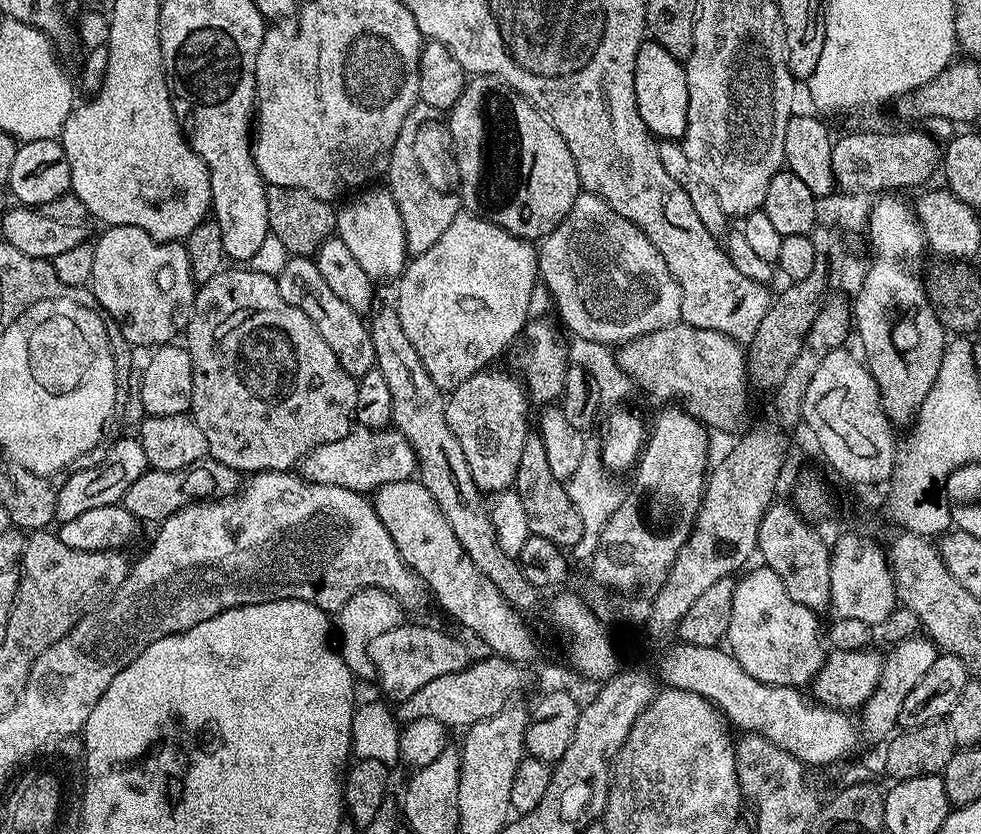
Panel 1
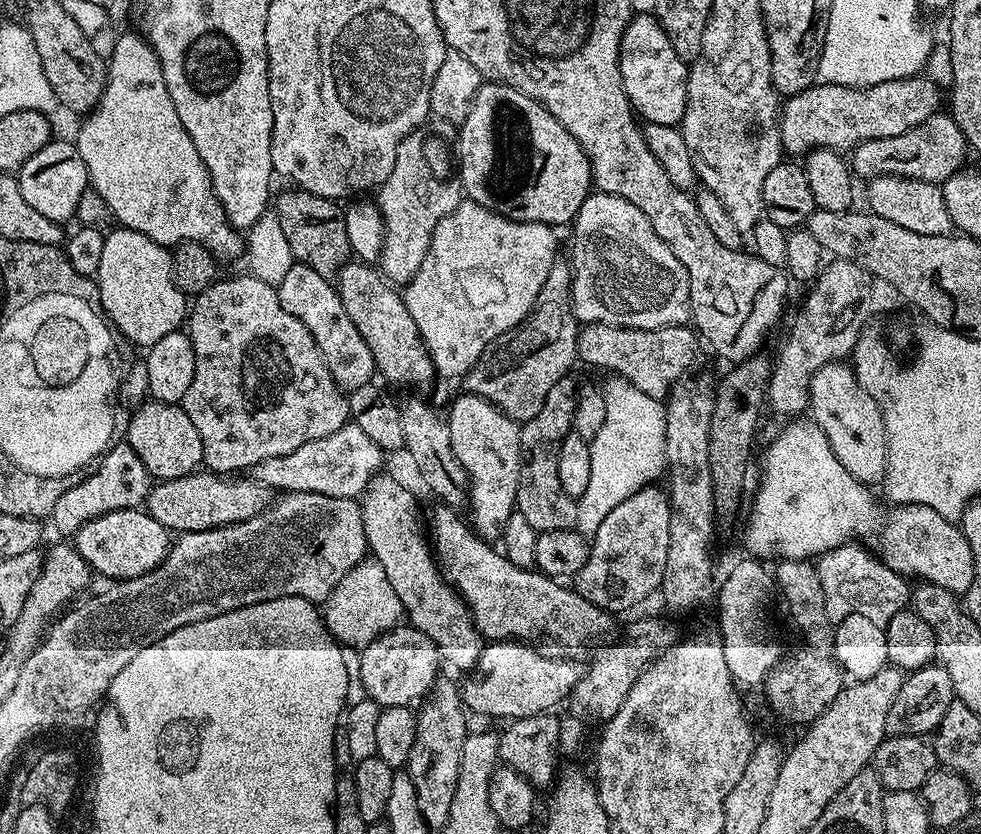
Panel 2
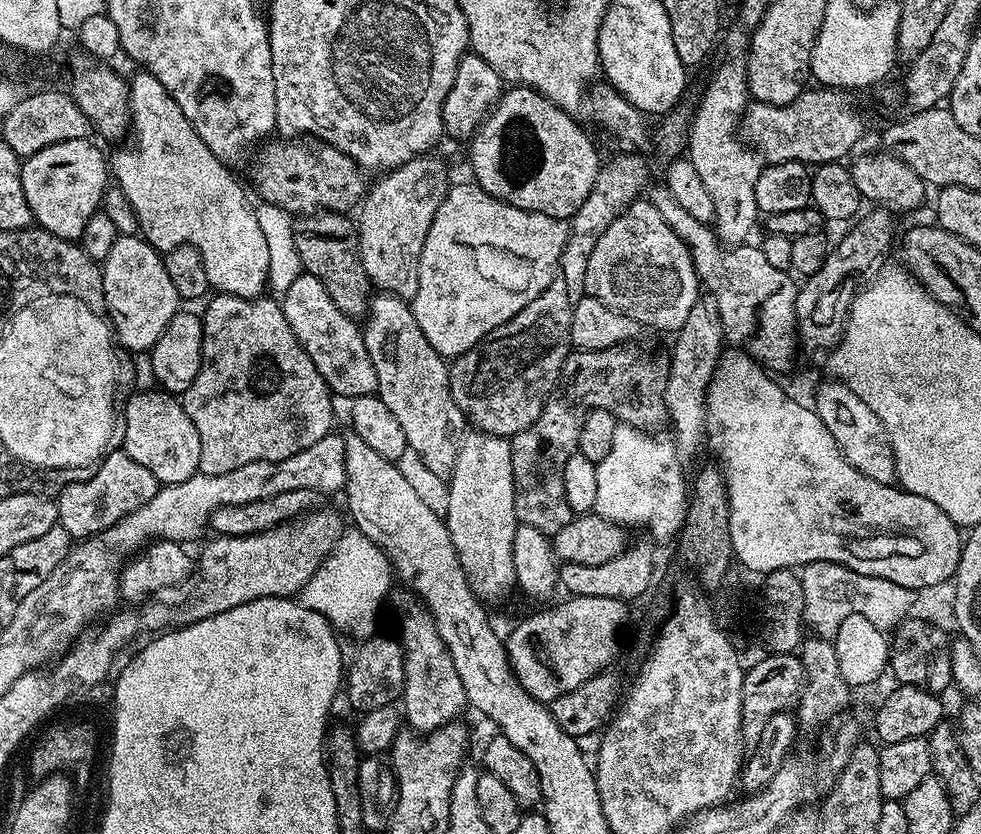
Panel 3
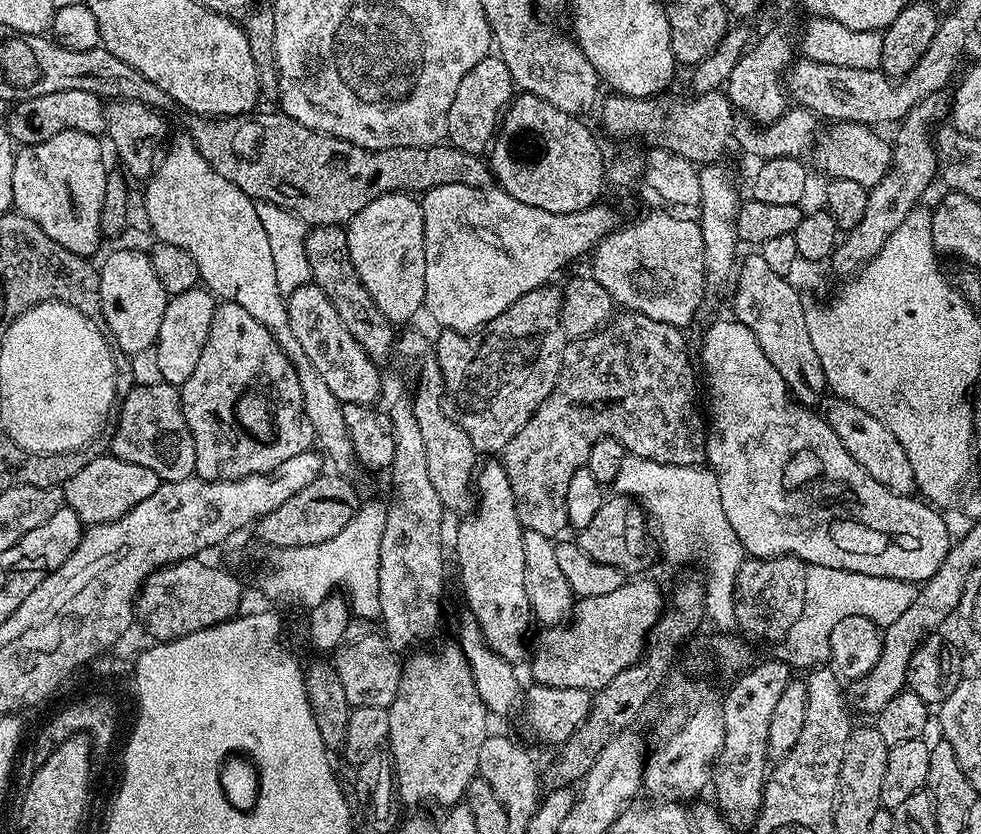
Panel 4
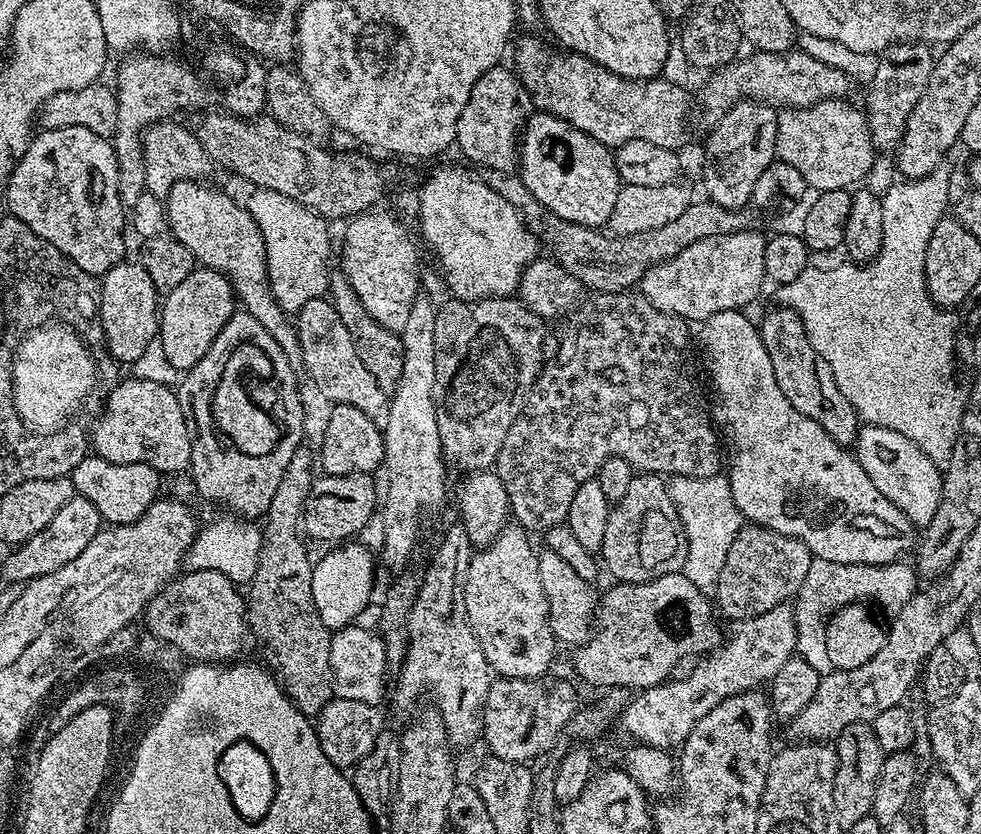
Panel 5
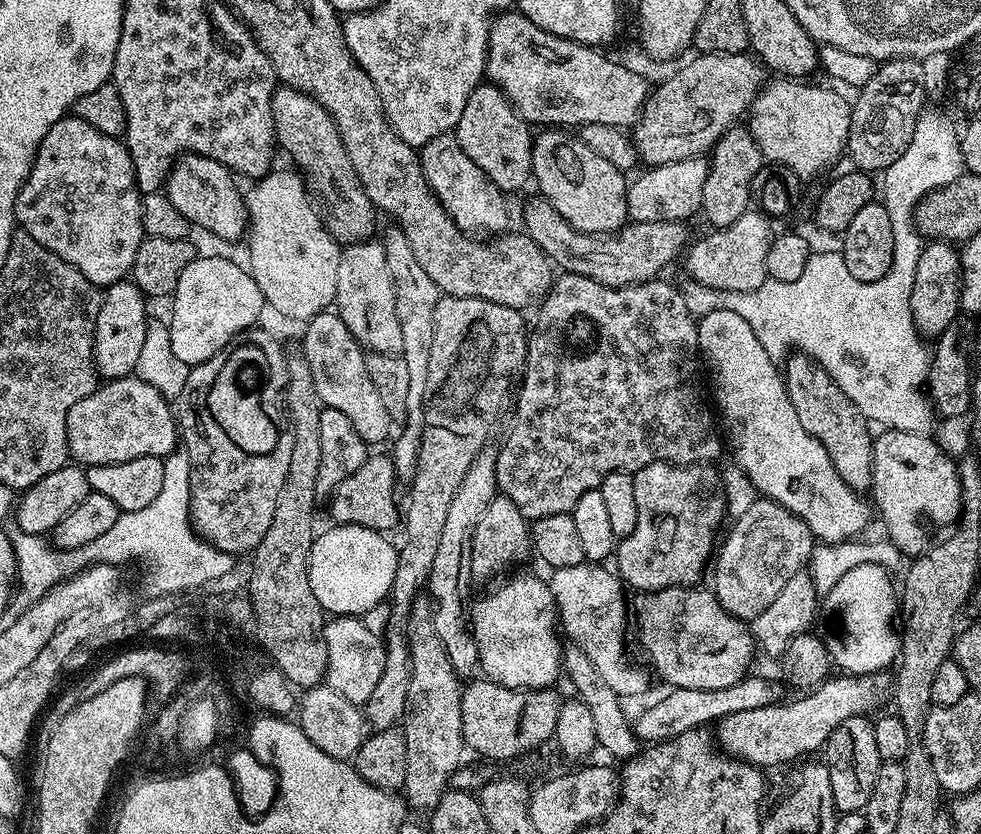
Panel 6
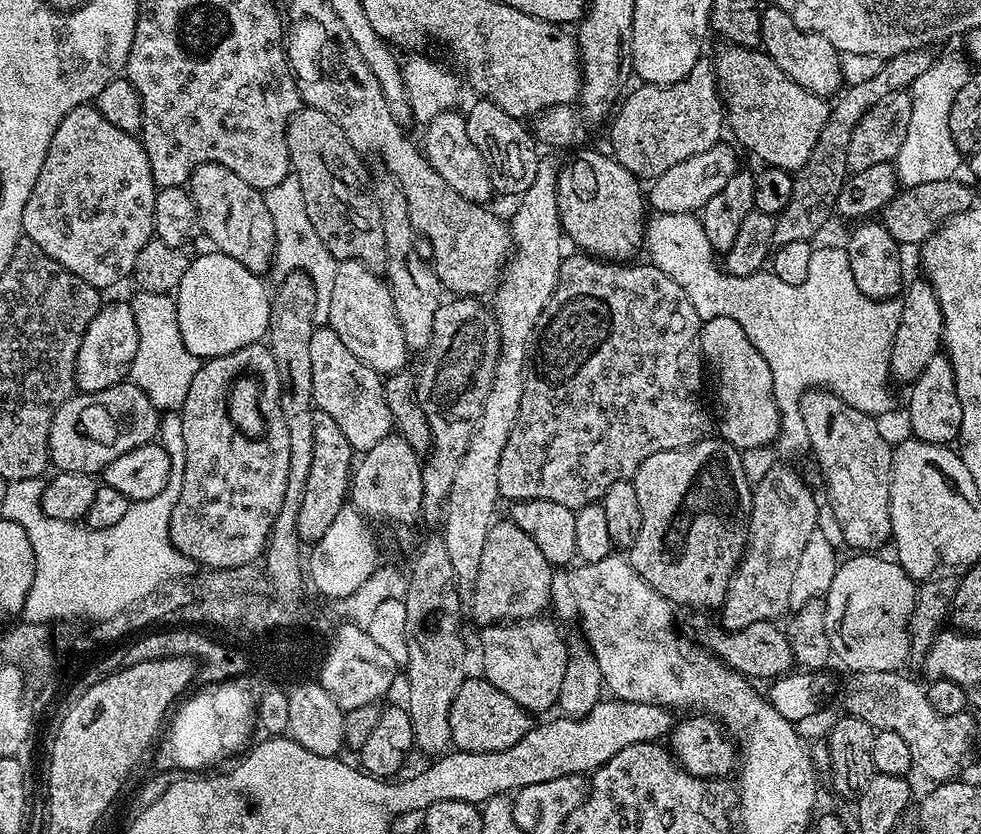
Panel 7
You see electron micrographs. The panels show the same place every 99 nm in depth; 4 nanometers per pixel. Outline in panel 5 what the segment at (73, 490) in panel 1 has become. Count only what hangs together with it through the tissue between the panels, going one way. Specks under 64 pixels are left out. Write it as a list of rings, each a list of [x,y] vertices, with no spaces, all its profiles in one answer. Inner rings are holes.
[[[89,454],[74,466],[71,474],[71,482],[76,488],[76,495],[82,498],[90,498],[98,509],[101,521],[109,525],[129,524],[140,520],[142,514],[161,495],[161,473],[156,472],[145,464],[119,464],[118,462],[106,462],[106,458]]]

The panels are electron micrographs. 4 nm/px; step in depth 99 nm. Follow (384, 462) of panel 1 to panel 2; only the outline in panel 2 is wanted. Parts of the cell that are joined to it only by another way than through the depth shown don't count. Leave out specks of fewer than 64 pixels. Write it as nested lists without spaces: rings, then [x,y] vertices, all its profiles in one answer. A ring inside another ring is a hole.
[[[349,422],[326,438],[318,438],[314,442],[306,442],[306,446],[298,446],[298,450],[290,450],[290,454],[258,462],[254,476],[255,479],[267,482],[272,489],[284,494],[313,492],[351,500],[363,497],[368,483],[381,475],[383,468],[380,467],[383,466],[384,460],[386,454],[383,450],[376,446],[357,424]]]

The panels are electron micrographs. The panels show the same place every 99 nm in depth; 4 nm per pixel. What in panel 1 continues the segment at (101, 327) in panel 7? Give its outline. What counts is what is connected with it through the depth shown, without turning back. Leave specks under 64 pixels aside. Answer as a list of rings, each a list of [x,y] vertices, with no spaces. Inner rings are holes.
[[[138,226],[105,227],[104,233],[94,240],[94,270],[90,289],[94,298],[104,309],[107,319],[120,327],[120,332],[132,344],[140,348],[155,349],[161,344],[170,344],[177,339],[176,335],[187,329],[196,297],[197,283],[192,278],[190,258],[183,243],[161,242],[154,239],[146,230]]]

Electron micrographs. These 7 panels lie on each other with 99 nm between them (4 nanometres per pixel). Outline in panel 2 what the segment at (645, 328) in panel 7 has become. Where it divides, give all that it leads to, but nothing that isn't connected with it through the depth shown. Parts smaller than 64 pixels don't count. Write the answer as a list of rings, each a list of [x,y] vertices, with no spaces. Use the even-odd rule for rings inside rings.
[[[572,378],[559,380],[554,386],[554,390],[550,390],[546,402],[542,402],[542,410],[538,410],[538,414],[534,414],[534,418],[523,421],[520,429],[522,463],[520,477],[518,478],[518,490],[516,491],[515,511],[520,512],[522,518],[526,518],[526,522],[530,522],[530,526],[534,526],[534,530],[538,534],[550,530],[575,529],[576,527],[576,519],[579,514],[577,501],[568,496],[566,490],[562,490],[562,482],[558,482],[558,450],[560,449],[560,443],[572,431],[572,419],[576,409],[577,395],[578,384],[575,384]]]

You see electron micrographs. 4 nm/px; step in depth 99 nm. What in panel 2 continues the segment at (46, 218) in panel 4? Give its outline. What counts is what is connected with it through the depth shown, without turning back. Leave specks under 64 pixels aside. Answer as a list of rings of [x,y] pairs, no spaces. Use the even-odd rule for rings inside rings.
[[[60,138],[53,139],[51,144],[38,150],[34,158],[27,160],[20,168],[18,179],[22,198],[26,198],[26,202],[38,210],[38,214],[57,222],[75,217],[79,199],[90,188],[88,171],[76,152],[75,143],[68,141],[67,144]]]

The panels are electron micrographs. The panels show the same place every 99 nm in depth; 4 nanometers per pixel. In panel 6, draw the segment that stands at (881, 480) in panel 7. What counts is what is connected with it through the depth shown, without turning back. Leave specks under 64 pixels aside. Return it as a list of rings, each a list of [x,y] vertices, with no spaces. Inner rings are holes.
[[[792,354],[787,357],[782,368],[784,385],[788,391],[790,402],[794,406],[794,414],[798,414],[798,422],[814,438],[826,446],[830,460],[842,480],[857,490],[868,490],[872,486],[872,441],[873,429],[870,422],[860,413],[858,406],[826,374],[826,370],[813,356]]]

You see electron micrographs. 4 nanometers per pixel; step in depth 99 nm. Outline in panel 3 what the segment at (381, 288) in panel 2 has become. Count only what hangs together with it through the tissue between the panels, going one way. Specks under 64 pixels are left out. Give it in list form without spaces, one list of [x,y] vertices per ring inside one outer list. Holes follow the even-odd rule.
[[[390,292],[373,295],[368,302],[368,315],[363,317],[362,331],[366,342],[366,354],[370,354],[370,362],[374,362],[374,374],[378,374],[378,386],[375,395],[386,402],[387,408],[393,412],[394,418],[402,426],[406,434],[409,449],[420,455],[424,468],[436,476],[451,477],[452,467],[458,458],[460,441],[466,435],[466,417],[464,411],[454,402],[454,394],[450,390],[448,377],[449,365],[445,357],[439,356],[426,342],[426,334],[422,334],[422,326],[418,326],[418,318],[414,318],[411,303],[403,296],[394,296]]]

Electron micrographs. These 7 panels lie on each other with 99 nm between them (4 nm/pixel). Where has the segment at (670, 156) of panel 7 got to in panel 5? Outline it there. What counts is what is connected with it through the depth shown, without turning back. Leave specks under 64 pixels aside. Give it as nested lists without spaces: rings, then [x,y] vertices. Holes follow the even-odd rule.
[[[799,50],[787,52],[757,52],[752,56],[737,58],[725,68],[713,71],[698,96],[698,104],[704,107],[709,121],[721,120],[739,100],[756,100],[760,104],[771,104],[777,109],[809,108],[818,102],[843,100],[854,88],[853,81],[842,70],[810,58],[810,54]]]

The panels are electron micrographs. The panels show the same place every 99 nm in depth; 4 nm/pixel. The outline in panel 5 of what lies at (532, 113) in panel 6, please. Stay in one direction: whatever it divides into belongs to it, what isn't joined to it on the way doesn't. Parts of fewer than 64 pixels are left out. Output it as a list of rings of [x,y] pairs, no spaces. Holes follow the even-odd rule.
[[[532,36],[518,40],[514,44],[514,71],[520,77],[533,109],[549,112],[570,122],[570,126],[582,130],[612,150],[635,140],[654,142],[654,146],[673,150],[680,150],[687,142],[688,115],[692,112],[692,104],[694,108],[694,100],[688,97],[682,85],[665,78],[622,78],[598,66],[593,60],[587,60],[585,56],[569,54],[555,47],[547,48]]]

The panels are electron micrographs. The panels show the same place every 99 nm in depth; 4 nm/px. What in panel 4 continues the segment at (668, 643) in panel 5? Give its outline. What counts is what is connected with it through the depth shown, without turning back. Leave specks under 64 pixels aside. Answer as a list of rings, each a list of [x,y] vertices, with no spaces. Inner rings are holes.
[[[648,580],[626,582],[611,594],[598,598],[579,597],[570,619],[539,629],[530,648],[532,680],[537,684],[559,688],[595,690],[606,686],[626,666],[638,662],[644,654],[648,633],[666,607],[666,596]]]

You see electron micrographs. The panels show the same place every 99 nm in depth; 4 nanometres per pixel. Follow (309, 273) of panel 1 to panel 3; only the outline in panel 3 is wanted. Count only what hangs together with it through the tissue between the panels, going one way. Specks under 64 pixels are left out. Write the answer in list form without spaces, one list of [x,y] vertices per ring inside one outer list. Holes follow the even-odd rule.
[[[301,271],[290,288],[282,293],[282,307],[290,330],[294,330],[294,338],[298,338],[302,350],[310,354],[310,362],[314,362],[314,370],[322,374],[329,392],[345,398],[375,393],[378,374],[374,374],[374,362],[370,362],[370,354],[366,354],[361,325],[334,306],[334,298],[326,294],[326,286],[322,286],[318,278]]]

